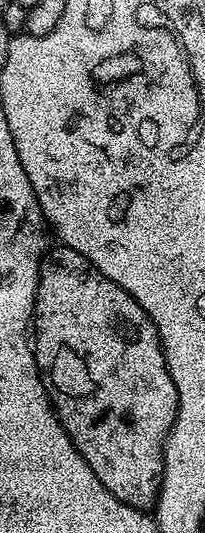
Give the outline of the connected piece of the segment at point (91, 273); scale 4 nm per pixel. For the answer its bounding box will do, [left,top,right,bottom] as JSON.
[32,246,177,509]

